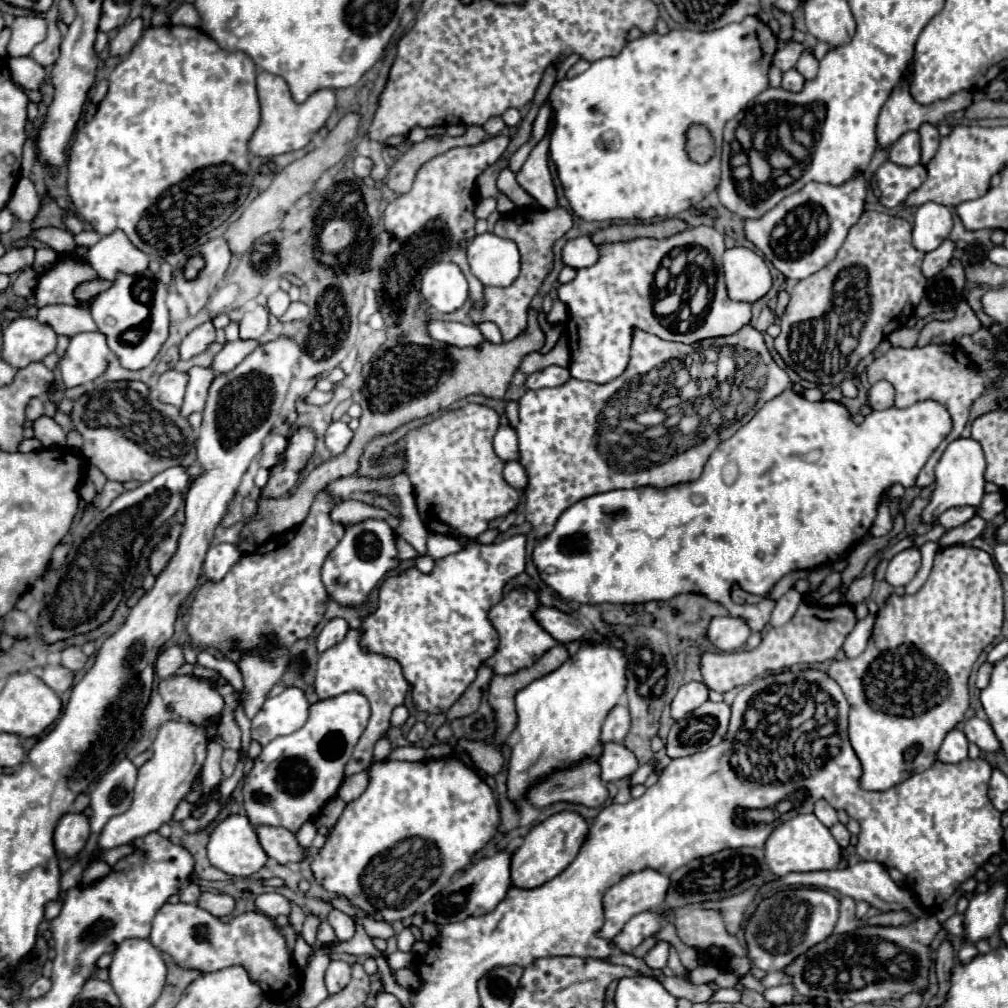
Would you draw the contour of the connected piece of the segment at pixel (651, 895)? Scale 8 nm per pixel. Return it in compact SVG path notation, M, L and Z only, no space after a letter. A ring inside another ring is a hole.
M640 871L640 873L632 873L628 877L624 877L620 883L612 885L606 895L604 895L604 931L602 937L612 941L616 933L620 933L620 927L634 915L650 911L650 909L658 909L660 903L664 901L668 889L668 877L660 875L656 871Z

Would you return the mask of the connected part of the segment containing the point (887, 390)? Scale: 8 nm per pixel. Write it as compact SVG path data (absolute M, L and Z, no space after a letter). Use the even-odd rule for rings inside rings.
M878 381L868 391L868 405L872 409L888 409L894 405L894 387L888 381Z

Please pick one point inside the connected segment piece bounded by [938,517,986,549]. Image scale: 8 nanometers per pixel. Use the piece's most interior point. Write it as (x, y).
(965, 533)

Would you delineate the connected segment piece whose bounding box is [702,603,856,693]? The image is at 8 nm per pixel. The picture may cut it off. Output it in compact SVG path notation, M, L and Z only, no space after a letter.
M800 603L796 615L780 629L772 627L762 637L762 643L754 651L702 655L704 683L714 691L724 693L738 685L748 685L752 679L756 679L764 673L774 673L774 671L780 671L780 669L796 665L796 663L812 665L812 663L832 661L836 657L836 653L840 651L848 633L854 629L854 625L856 625L854 609L848 605L838 605L832 609L826 609L826 607L818 607L818 605L812 607L808 603Z

